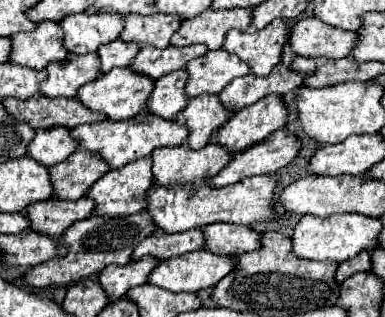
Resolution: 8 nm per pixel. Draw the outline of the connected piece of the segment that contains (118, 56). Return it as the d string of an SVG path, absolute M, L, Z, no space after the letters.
M122 39L102 45L98 49L98 55L102 61L102 73L112 71L114 67L130 67L130 63L138 51L140 51L138 43L126 43Z

